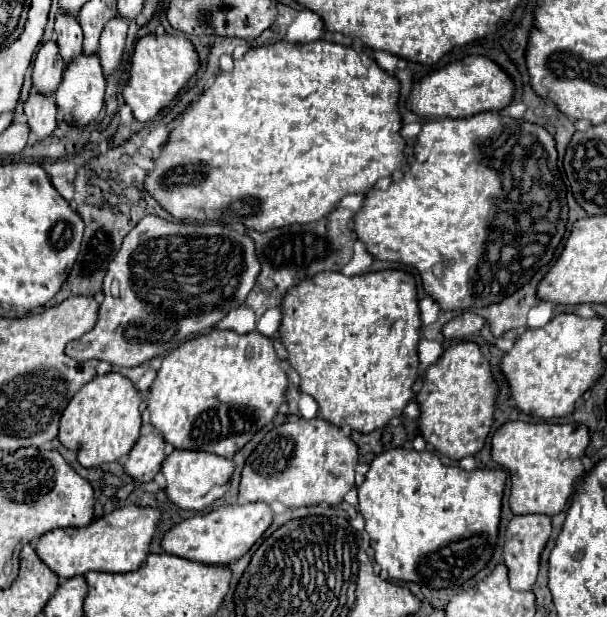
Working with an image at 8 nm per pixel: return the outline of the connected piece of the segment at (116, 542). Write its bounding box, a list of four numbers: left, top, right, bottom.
[35,506,161,578]

